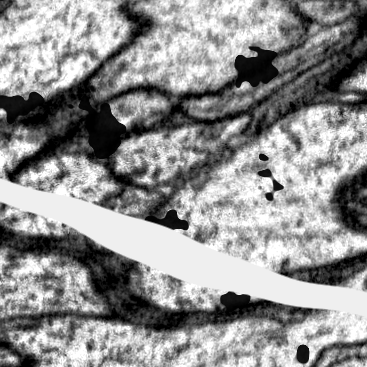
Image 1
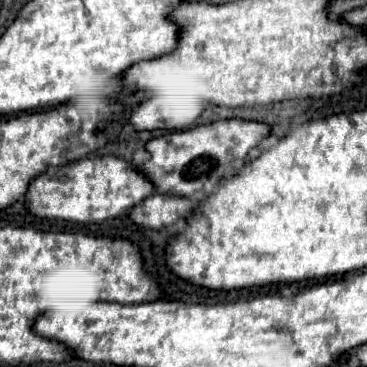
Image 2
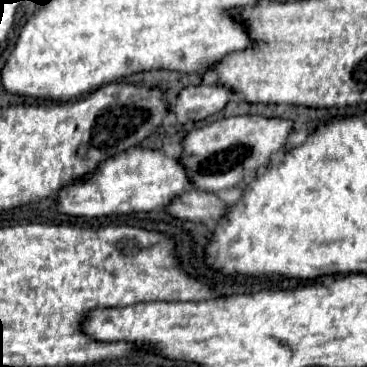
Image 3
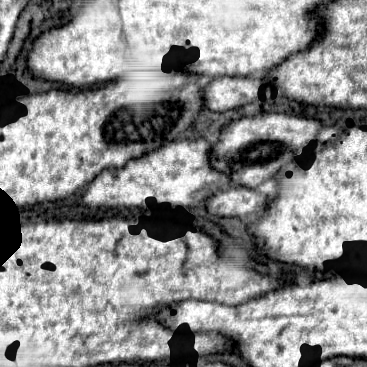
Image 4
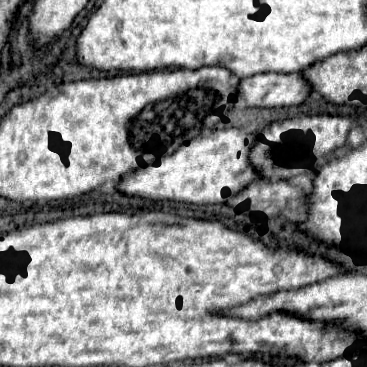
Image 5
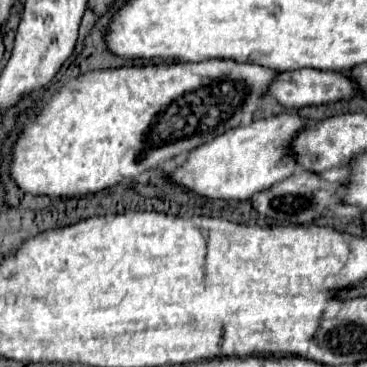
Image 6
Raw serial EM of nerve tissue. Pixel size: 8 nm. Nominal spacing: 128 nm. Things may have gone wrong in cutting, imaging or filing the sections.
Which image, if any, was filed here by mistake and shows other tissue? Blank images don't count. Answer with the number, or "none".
none

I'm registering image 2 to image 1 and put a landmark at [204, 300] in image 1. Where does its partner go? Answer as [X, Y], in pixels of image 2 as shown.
[210, 285]

